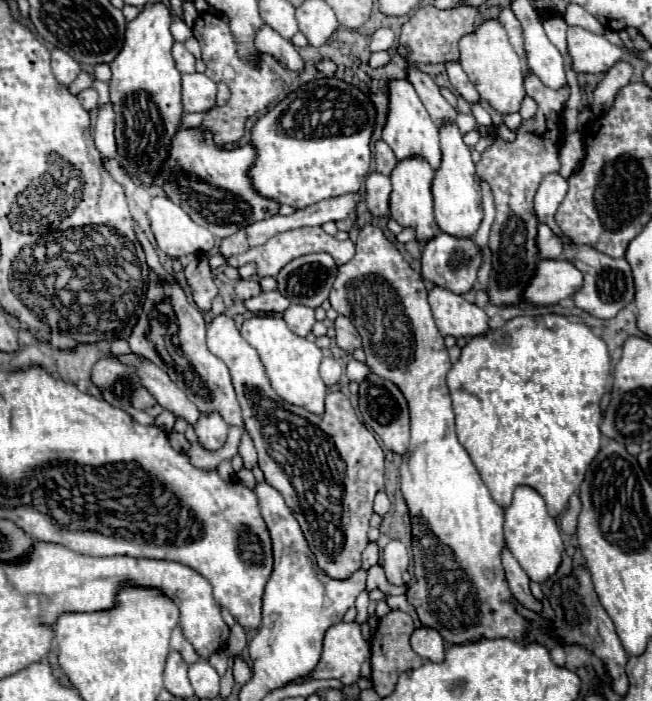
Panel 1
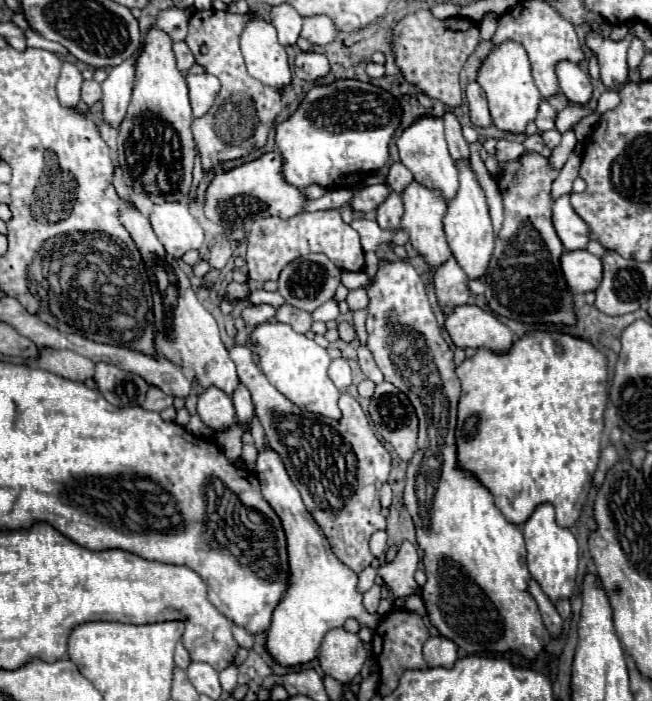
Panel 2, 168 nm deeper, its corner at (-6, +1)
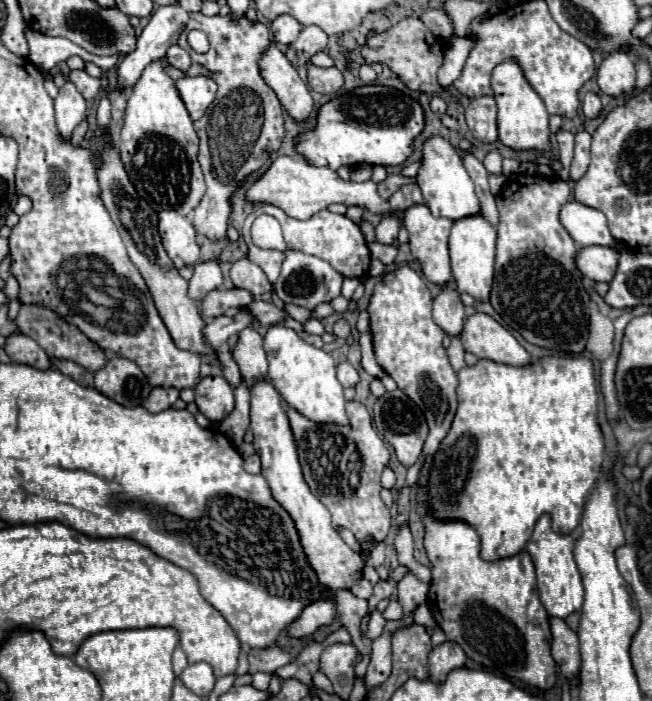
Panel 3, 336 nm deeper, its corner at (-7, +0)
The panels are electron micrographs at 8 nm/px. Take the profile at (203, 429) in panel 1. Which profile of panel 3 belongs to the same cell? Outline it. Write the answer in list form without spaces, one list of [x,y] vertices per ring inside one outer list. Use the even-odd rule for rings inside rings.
[[[206,376],[196,384],[196,406],[212,422],[222,422],[234,410],[234,390],[224,376]]]

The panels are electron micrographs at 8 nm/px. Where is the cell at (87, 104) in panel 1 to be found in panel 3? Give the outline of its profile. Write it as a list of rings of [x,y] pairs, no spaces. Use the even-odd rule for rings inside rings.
[[[70,70],[70,82],[80,90],[80,94],[88,100],[88,98],[94,98],[96,94],[102,92],[102,84],[98,78],[92,78],[88,76],[84,70]]]

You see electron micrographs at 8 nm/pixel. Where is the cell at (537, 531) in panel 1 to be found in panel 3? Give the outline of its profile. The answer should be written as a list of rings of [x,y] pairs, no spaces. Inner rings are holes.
[[[542,514],[536,522],[536,528],[528,540],[526,552],[530,554],[534,566],[536,566],[536,576],[538,576],[538,594],[540,600],[544,604],[544,608],[548,610],[550,616],[556,618],[566,618],[568,614],[580,610],[582,602],[584,602],[584,588],[582,588],[582,580],[580,580],[580,572],[576,568],[574,562],[574,540],[572,536],[564,536],[564,534],[556,534],[550,528],[550,516]]]

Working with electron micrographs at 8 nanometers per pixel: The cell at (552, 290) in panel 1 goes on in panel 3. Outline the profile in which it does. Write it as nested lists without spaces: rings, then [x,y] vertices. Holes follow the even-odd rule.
[[[588,246],[578,252],[576,264],[582,276],[594,282],[610,282],[616,274],[614,268],[618,266],[618,252],[606,246]]]

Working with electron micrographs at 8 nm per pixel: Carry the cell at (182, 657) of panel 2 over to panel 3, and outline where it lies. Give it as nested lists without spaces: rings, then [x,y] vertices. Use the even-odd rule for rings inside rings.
[[[176,646],[176,650],[174,650],[172,664],[174,664],[174,672],[176,672],[176,676],[180,676],[180,672],[188,666],[188,662],[186,662],[186,654],[184,654],[184,650],[182,650],[180,646]]]

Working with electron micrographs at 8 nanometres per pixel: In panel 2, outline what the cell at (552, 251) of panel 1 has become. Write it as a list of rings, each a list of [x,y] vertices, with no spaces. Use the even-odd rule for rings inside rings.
[[[567,195],[559,197],[553,203],[553,227],[567,251],[585,249],[589,241],[589,229],[585,221],[573,211]]]

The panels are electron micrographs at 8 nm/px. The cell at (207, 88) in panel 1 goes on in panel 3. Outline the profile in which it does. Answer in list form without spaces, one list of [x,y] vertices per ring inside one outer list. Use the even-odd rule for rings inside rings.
[[[184,76],[184,78],[178,78],[174,86],[192,120],[198,120],[216,96],[216,82],[208,76],[196,76],[196,78]]]

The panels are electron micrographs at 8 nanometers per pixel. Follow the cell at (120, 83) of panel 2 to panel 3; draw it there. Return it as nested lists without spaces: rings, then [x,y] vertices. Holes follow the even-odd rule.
[[[180,4],[160,6],[142,30],[136,50],[126,54],[118,64],[118,86],[132,88],[152,60],[164,58],[166,50],[176,44],[186,22],[188,12]]]

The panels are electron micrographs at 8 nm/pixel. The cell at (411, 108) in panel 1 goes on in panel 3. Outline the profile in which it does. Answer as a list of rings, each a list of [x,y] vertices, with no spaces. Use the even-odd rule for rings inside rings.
[[[440,136],[426,140],[424,156],[422,156],[422,168],[420,168],[416,178],[418,178],[418,186],[424,194],[424,198],[428,202],[428,208],[434,216],[450,218],[456,222],[460,218],[480,214],[480,202],[478,202],[476,192],[474,192],[472,180],[470,180],[468,172],[464,170],[464,164],[462,164],[458,150],[454,146],[450,146],[448,140],[440,138]]]

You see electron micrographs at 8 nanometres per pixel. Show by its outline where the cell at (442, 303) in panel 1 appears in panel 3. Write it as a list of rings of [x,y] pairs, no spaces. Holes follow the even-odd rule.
[[[482,312],[472,314],[464,322],[460,340],[466,352],[472,352],[476,358],[488,358],[510,366],[528,366],[532,362],[520,342],[494,318]]]

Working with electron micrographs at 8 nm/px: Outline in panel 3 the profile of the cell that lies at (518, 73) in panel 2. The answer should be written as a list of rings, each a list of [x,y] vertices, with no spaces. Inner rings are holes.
[[[506,60],[494,68],[492,88],[494,88],[494,98],[498,104],[498,138],[500,138],[500,142],[512,150],[548,152],[550,150],[550,126],[548,126],[550,114],[546,112],[542,98],[526,82],[520,66],[514,60]]]

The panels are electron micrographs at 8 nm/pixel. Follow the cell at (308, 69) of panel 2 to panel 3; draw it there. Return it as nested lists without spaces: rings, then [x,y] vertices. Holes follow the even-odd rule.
[[[310,66],[308,68],[308,84],[312,90],[320,94],[334,94],[344,86],[344,76],[338,68],[318,68]]]

